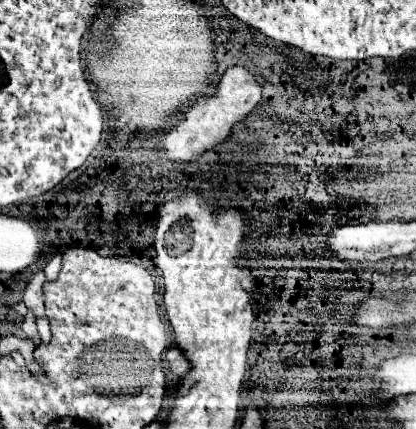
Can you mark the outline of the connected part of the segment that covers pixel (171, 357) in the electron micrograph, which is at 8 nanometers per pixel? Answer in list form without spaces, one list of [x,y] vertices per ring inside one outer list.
[[[178,347],[168,349],[164,355],[164,361],[166,361],[166,371],[170,371],[174,379],[182,379],[182,375],[186,373],[186,367],[190,367],[186,361],[182,361],[182,351],[178,351]]]

